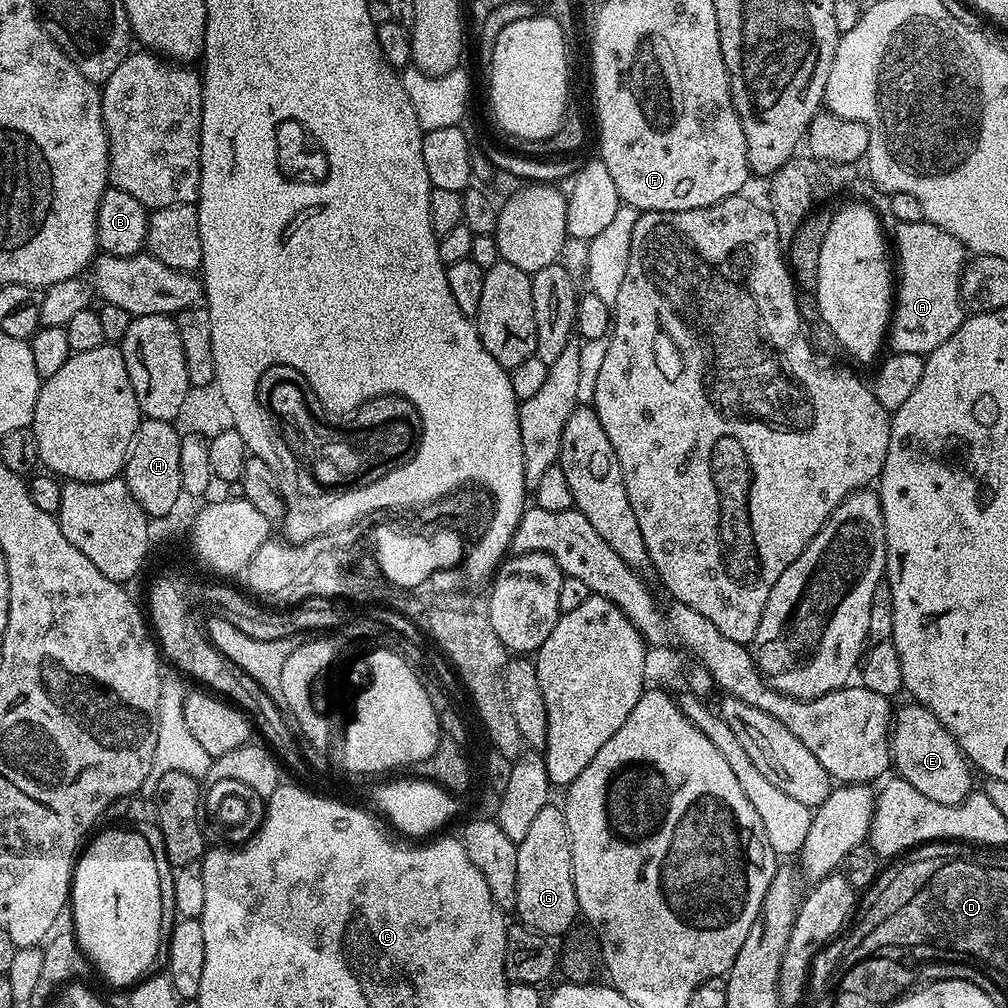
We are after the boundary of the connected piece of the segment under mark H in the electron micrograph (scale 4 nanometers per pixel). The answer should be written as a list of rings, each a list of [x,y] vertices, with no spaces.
[[[141,419],[140,430],[132,442],[132,449],[128,451],[128,460],[124,464],[124,485],[130,490],[134,502],[138,502],[140,509],[150,518],[169,513],[182,489],[181,433],[176,432],[176,426],[170,420]]]

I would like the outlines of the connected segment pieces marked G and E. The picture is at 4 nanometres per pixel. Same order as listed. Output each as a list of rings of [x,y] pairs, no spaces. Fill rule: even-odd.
[[[549,802],[534,818],[526,838],[516,845],[518,854],[518,894],[514,909],[519,923],[525,928],[532,928],[543,936],[556,938],[556,935],[567,933],[578,920],[574,874],[572,873],[572,855],[570,838],[564,817],[563,807]]]
[[[907,703],[895,709],[892,731],[888,738],[892,755],[891,767],[894,772],[896,768],[895,775],[910,782],[914,790],[926,794],[926,798],[933,802],[942,802],[946,806],[962,803],[974,790],[972,765],[950,734],[950,730],[946,730],[946,726],[942,726],[942,722],[934,718],[931,710],[922,704]]]

